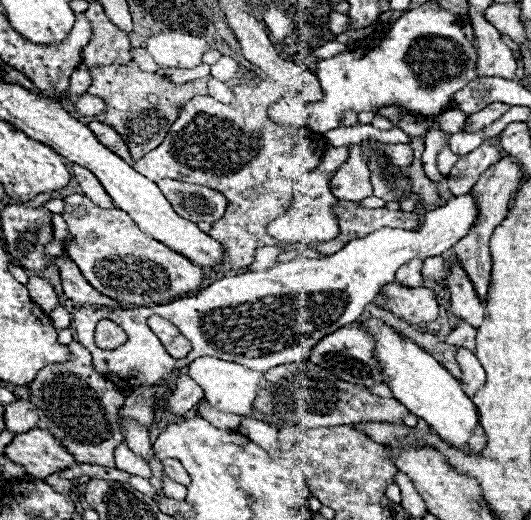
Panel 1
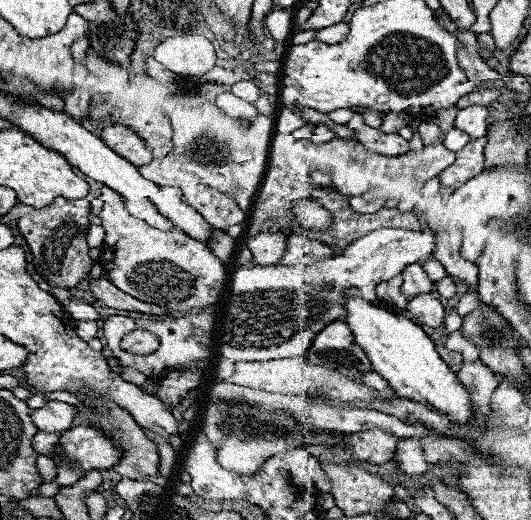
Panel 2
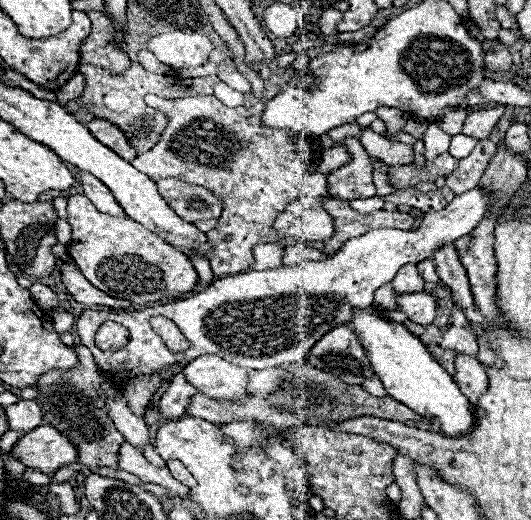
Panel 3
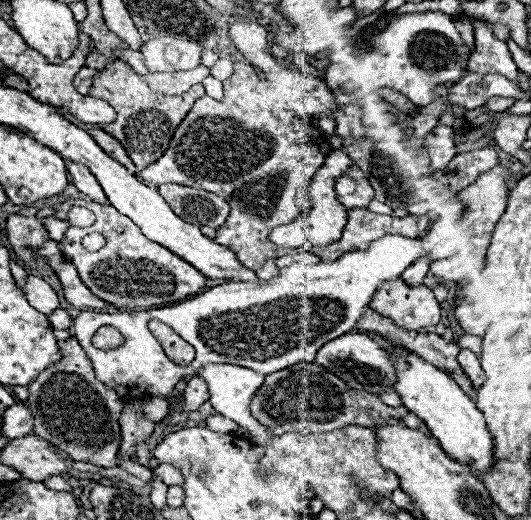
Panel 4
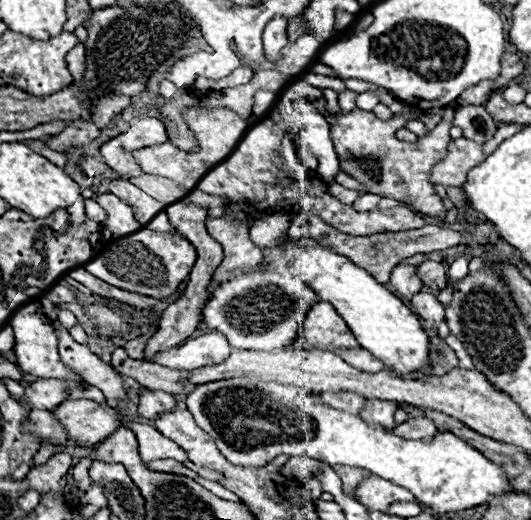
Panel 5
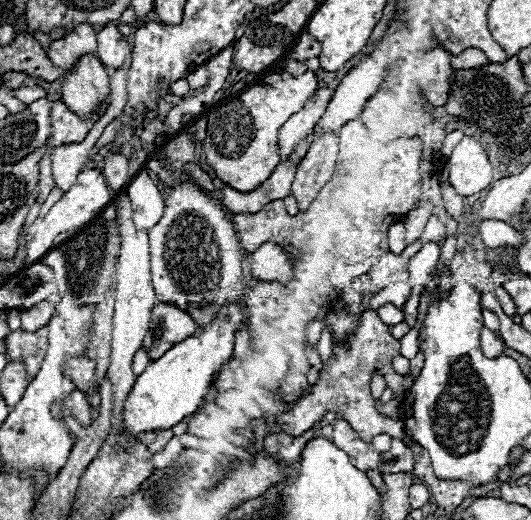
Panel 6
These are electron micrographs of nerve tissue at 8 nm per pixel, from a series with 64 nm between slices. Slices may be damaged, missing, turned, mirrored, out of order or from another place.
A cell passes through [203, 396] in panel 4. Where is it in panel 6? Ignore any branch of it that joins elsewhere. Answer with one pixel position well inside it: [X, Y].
[116, 168]

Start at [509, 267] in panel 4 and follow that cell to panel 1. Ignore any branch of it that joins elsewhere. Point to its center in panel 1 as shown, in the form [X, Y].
[521, 313]

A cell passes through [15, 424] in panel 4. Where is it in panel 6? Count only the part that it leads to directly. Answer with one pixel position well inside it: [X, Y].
[111, 47]

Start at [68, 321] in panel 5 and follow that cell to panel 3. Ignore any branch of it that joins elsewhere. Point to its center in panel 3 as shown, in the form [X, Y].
[64, 322]

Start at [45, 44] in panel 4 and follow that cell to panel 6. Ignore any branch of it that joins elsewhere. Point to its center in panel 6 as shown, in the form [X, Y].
[522, 11]

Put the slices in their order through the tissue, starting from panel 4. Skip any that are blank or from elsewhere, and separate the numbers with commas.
4, 1, 3, 2, 6, 5

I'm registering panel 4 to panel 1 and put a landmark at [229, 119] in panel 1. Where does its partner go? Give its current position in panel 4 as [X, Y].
[231, 123]

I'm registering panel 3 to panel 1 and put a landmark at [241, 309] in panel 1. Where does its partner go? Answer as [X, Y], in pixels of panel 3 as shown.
[241, 309]

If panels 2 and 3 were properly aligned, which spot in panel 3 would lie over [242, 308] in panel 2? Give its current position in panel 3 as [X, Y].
[248, 314]

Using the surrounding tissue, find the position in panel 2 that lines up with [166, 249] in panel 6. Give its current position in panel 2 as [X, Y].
[248, 344]

